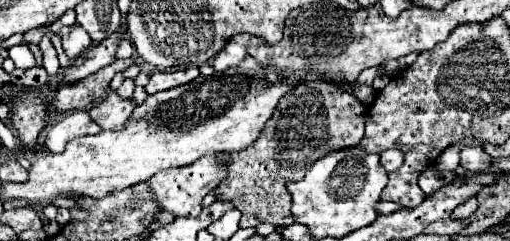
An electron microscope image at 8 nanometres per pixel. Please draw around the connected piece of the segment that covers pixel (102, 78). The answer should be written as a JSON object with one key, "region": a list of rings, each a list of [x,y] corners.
{"region":[[[133,57],[129,59],[117,59],[105,69],[97,71],[95,75],[89,75],[87,79],[79,81],[77,85],[69,85],[57,91],[57,95],[51,101],[51,109],[55,113],[65,113],[65,111],[75,111],[75,109],[87,109],[93,101],[101,99],[105,95],[105,89],[109,89],[109,81],[117,71],[127,69],[133,65]]]}

